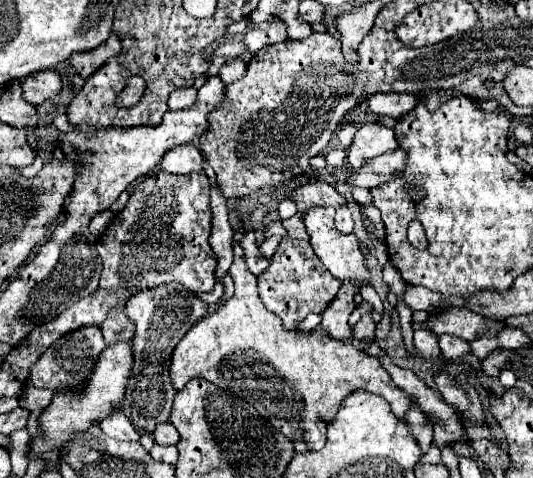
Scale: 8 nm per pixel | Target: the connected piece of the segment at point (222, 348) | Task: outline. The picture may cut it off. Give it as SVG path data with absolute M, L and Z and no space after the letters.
M266 206L254 208L250 220L234 232L234 262L230 266L230 276L236 292L226 306L220 306L214 314L192 326L190 332L176 344L170 364L172 386L182 390L188 380L204 378L224 390L234 390L244 382L244 386L258 388L252 392L272 392L272 406L262 406L268 410L270 424L286 438L306 442L310 450L320 450L324 446L326 428L338 414L342 400L358 390L382 396L388 400L392 414L400 422L406 422L412 408L412 396L392 382L378 358L366 356L350 342L334 340L320 330L306 334L300 334L298 330L284 330L282 320L262 304L256 290L256 276L246 268L244 252L238 246L238 240L244 230L262 228L266 214Z

